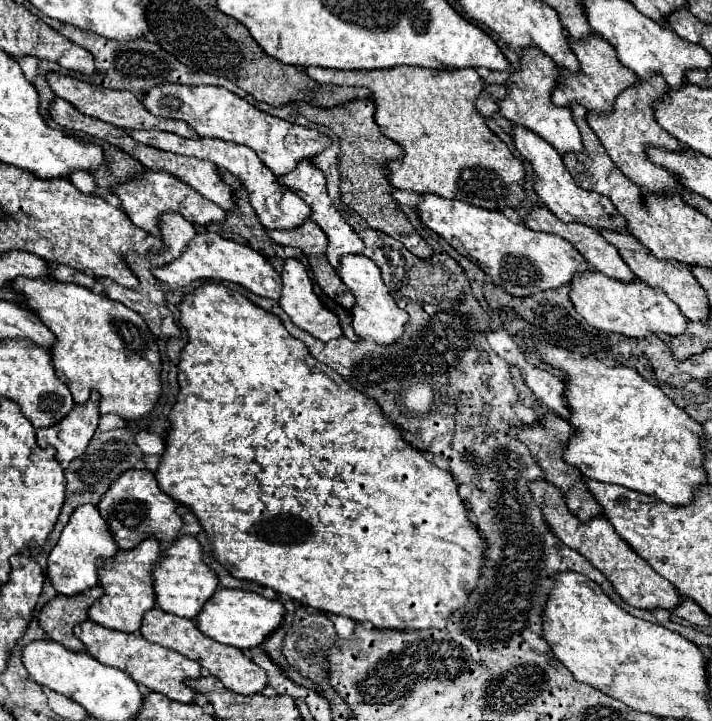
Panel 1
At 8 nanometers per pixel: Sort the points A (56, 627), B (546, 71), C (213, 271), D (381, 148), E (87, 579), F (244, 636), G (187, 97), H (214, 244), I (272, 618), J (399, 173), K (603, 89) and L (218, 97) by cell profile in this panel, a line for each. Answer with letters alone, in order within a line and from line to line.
A
B
C H
D
E
F I
G L
J
K

